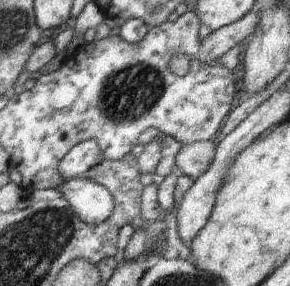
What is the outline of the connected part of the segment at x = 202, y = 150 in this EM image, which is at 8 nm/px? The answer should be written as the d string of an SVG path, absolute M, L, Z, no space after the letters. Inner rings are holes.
M218 140L197 141L185 145L176 156L176 164L183 170L183 174L193 180L207 172L216 153Z

